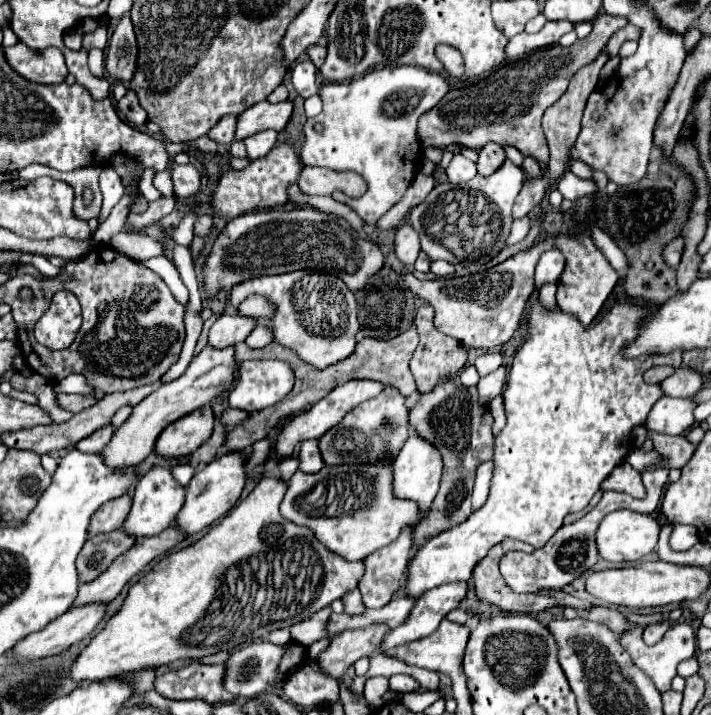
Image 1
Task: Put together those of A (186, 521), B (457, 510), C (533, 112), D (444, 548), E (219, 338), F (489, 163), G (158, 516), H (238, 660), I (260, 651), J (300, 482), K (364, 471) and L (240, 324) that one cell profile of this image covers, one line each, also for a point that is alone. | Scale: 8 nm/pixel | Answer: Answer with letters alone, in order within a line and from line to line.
A
B
C
D
E L
F
G
H I
J K

